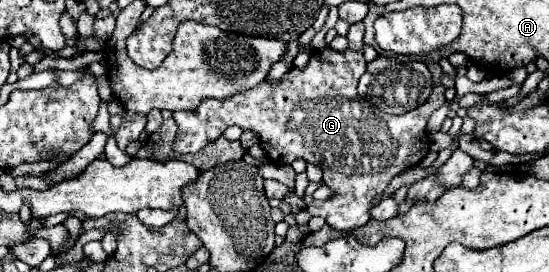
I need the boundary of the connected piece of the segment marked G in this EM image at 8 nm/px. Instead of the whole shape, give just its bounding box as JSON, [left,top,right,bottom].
[172,23,444,233]

